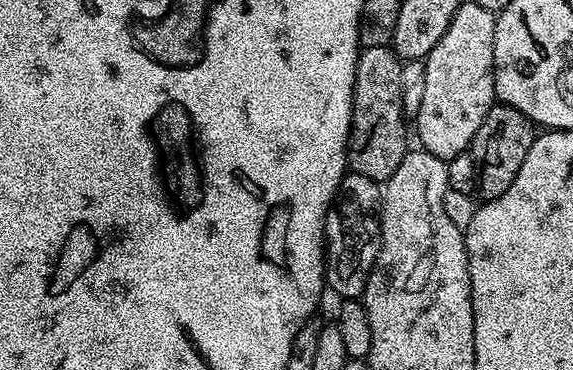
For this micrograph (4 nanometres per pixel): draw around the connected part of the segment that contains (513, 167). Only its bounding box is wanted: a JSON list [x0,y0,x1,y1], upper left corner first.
[471,105,535,200]

